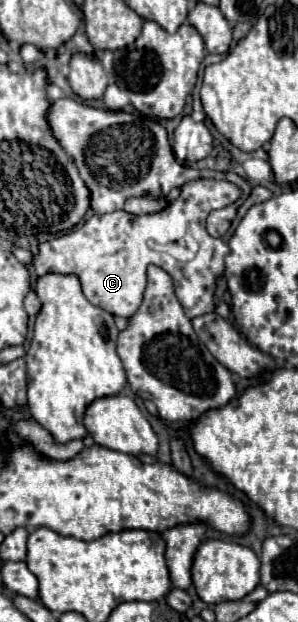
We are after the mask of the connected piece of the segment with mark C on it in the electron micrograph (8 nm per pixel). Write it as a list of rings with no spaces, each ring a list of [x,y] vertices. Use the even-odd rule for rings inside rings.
[[[203,177],[189,181],[183,185],[181,195],[159,213],[137,217],[127,211],[113,211],[107,215],[93,215],[73,233],[39,245],[33,269],[37,275],[77,275],[85,297],[95,307],[129,319],[139,309],[139,303],[143,303],[147,267],[157,265],[171,275],[175,295],[189,319],[213,313],[213,295],[217,279],[225,273],[223,259],[229,253],[229,237],[213,239],[207,233],[205,219],[211,211],[223,209],[239,197],[241,189],[231,181]]]

